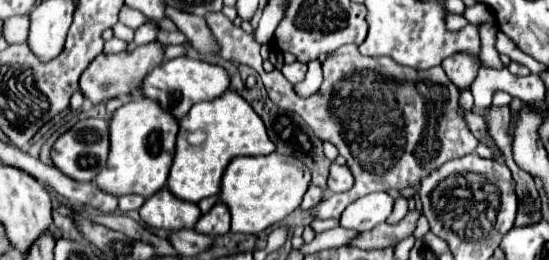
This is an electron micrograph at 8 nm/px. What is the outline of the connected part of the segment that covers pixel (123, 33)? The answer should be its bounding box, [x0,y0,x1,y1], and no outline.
[112,23,134,45]

